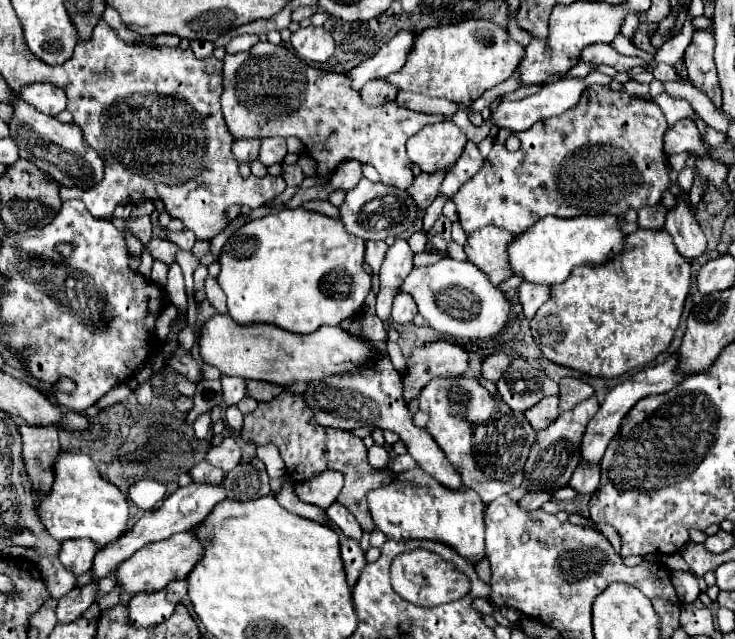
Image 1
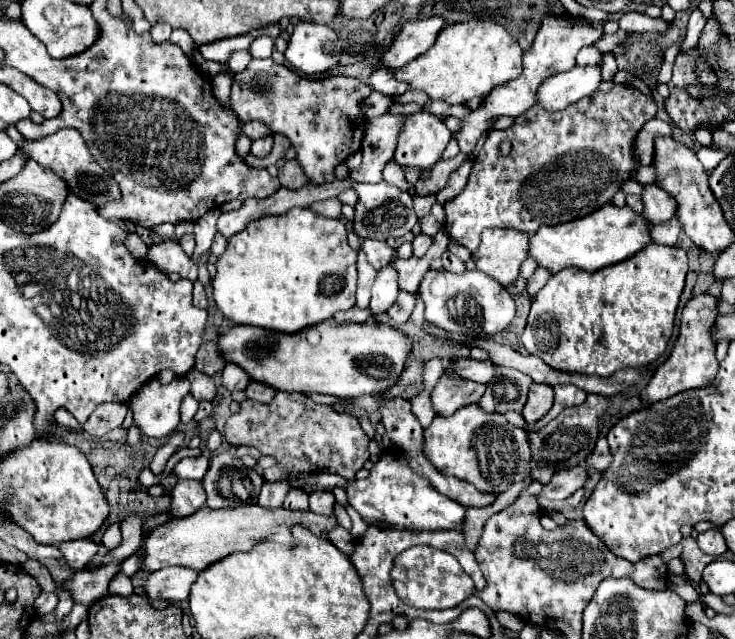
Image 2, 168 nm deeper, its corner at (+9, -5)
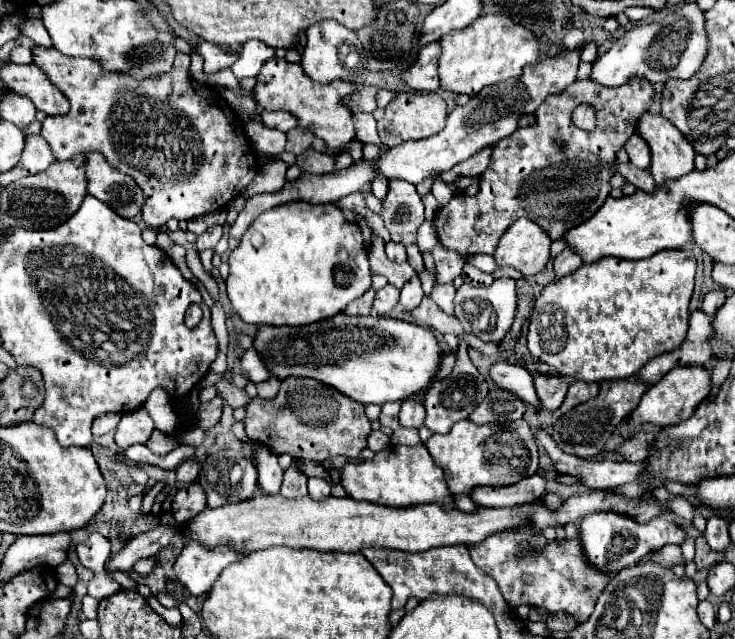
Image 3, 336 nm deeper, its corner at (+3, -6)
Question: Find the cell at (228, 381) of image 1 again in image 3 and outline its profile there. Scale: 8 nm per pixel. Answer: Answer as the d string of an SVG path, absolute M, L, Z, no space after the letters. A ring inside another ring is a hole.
M249 348L243 354L243 358L241 358L241 370L247 376L247 380L251 380L255 384L259 384L259 382L263 382L263 380L267 380L271 376L269 370L265 370L265 364L261 362L261 358L259 358L259 354L257 354L255 348Z

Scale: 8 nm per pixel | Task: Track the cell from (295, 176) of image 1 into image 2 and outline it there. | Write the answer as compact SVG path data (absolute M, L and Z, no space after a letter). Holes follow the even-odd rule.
M287 161L279 169L279 183L281 187L287 187L287 189L299 189L301 185L307 185L307 177L297 161Z

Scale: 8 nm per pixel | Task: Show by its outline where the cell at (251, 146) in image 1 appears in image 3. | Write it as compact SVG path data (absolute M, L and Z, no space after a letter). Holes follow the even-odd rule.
M279 110L279 112L263 112L261 114L261 120L265 122L265 126L269 128L277 128L277 130L291 130L297 126L297 118L293 118L293 114L285 112L285 110Z

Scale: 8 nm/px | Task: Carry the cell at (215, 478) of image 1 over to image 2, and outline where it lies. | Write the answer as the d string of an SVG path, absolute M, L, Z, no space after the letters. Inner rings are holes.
M179 479L171 491L171 513L175 517L187 517L205 505L205 493L201 481Z

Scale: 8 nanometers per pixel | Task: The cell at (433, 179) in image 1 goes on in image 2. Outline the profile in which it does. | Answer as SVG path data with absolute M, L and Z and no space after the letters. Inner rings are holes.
M459 153L459 155L451 157L451 159L437 161L433 167L429 167L427 177L425 179L419 179L415 183L417 195L435 195L435 193L439 193L447 185L447 179L449 179L451 171L455 171L465 159L467 159L467 155Z

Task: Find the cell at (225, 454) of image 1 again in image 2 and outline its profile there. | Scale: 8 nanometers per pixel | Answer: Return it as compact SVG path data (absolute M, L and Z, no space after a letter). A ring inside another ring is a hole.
M199 455L199 457L187 457L187 459L181 459L173 473L179 477L179 479L201 479L207 469L211 465L211 459L207 455Z

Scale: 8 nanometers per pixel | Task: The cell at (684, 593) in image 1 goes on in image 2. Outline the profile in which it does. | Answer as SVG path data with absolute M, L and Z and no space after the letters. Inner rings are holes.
M696 601L688 604L685 607L685 615L689 617L689 621L701 621L701 623L705 623L705 613L703 613L703 606L700 601Z

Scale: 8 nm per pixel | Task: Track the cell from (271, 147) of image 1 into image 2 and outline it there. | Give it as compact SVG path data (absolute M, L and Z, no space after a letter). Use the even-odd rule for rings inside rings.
M267 135L267 137L263 137L263 139L253 141L253 145L251 145L251 153L253 153L255 157L265 157L265 155L269 155L271 147L273 147L273 137Z

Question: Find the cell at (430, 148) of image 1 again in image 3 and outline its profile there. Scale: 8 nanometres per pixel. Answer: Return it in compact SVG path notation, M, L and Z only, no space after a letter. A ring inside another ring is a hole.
M415 90L395 92L393 100L385 106L385 116L377 120L377 132L385 146L399 146L405 140L429 138L443 130L447 118L447 104L439 94L419 94Z

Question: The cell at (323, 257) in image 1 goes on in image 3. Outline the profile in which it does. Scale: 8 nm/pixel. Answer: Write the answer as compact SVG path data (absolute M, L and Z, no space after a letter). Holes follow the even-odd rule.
M287 202L281 204L273 210L267 210L263 214L259 214L253 224L249 226L249 230L243 234L241 244L231 252L229 256L229 266L231 266L231 274L227 278L227 294L231 300L231 306L235 308L235 312L241 316L241 320L249 322L249 324L269 324L269 326L305 326L305 324L313 324L325 318L331 318L339 312L343 312L353 300L357 300L361 294L365 294L371 288L371 270L369 270L369 260L367 260L367 248L363 244L363 236L361 236L361 228L355 222L349 222L343 212L335 206L335 204L309 204L309 202Z

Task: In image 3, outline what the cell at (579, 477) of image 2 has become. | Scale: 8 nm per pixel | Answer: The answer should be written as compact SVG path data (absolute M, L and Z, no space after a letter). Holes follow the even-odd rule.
M541 430L537 442L545 446L559 474L569 474L581 478L581 484L587 488L615 488L627 482L635 482L645 470L645 462L613 462L613 460L585 460L571 454L565 454L555 440Z

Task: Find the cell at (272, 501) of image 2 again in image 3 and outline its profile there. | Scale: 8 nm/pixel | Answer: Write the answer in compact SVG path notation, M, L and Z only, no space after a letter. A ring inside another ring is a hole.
M249 442L251 452L251 460L257 466L257 480L261 484L261 488L267 494L279 494L281 482L283 482L283 470L277 464L279 454L273 452L273 448L261 444L261 442Z

